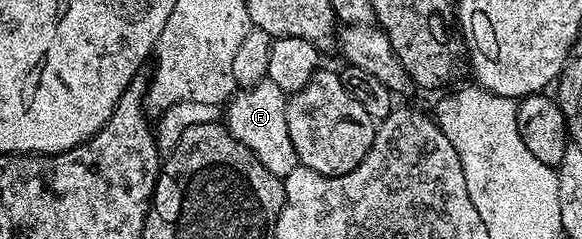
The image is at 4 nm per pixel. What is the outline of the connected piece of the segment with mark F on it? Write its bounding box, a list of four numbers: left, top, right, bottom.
[224,79,299,178]

